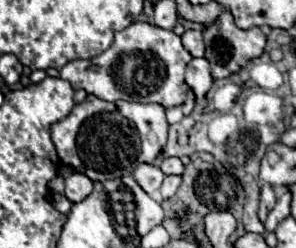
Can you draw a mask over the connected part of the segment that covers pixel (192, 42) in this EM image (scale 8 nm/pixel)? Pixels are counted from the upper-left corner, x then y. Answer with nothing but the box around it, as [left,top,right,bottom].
[182,31,204,57]

